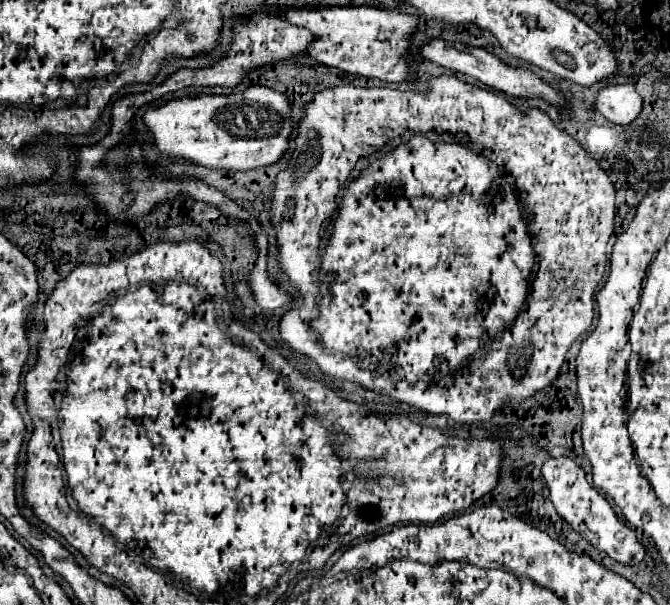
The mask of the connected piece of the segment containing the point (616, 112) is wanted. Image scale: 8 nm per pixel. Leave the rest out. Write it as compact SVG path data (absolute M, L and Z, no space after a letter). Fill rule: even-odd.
M606 85L598 91L594 99L594 107L608 121L626 125L634 117L638 117L642 107L642 97L636 93L634 85Z

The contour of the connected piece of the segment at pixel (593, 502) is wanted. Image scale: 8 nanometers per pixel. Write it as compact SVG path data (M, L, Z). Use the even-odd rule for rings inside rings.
M556 457L556 459L548 459L542 465L542 475L548 479L548 483L542 481L544 495L550 497L550 489L552 489L552 503L556 507L558 515L568 519L568 523L574 525L576 531L584 533L594 547L608 553L612 559L616 559L620 563L628 563L628 565L634 563L636 565L642 561L644 547L638 543L636 533L618 519L618 515L614 513L614 509L610 507L606 497L600 495L588 483L582 467L578 467L570 457ZM548 485L550 485L550 489L548 489Z

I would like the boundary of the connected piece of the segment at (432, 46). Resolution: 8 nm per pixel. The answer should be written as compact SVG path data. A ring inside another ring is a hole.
M434 39L430 41L428 45L422 45L420 49L420 55L428 61L434 61L446 69L452 69L456 73L464 73L464 75L470 75L474 79L478 79L480 83L488 85L488 87L494 87L498 91L504 91L508 95L514 95L514 97L542 97L546 99L548 103L554 103L554 105L564 105L564 97L558 95L550 85L546 85L540 77L536 77L534 73L526 71L526 69L518 69L518 67L510 67L506 63L502 63L500 59L496 59L494 55L490 55L488 51L480 49L480 47L470 47L470 45L464 45L464 43L454 43L454 41L444 41L444 39Z

